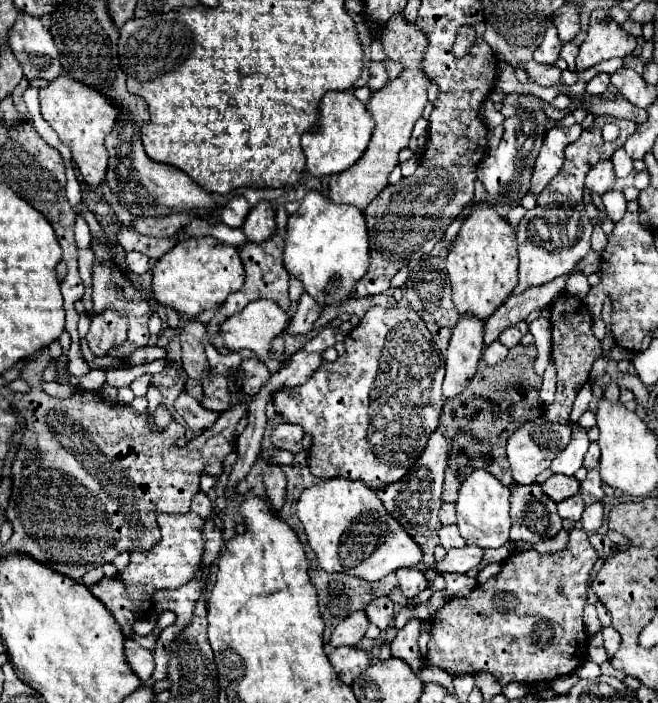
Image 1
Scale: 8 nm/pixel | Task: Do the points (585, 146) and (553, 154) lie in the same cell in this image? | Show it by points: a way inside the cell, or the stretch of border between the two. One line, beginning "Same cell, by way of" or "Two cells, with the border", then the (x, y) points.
Two cells, with the border (537, 196), (544, 191), (550, 184), (550, 181), (560, 172), (565, 161), (565, 150), (580, 138), (583, 131)

